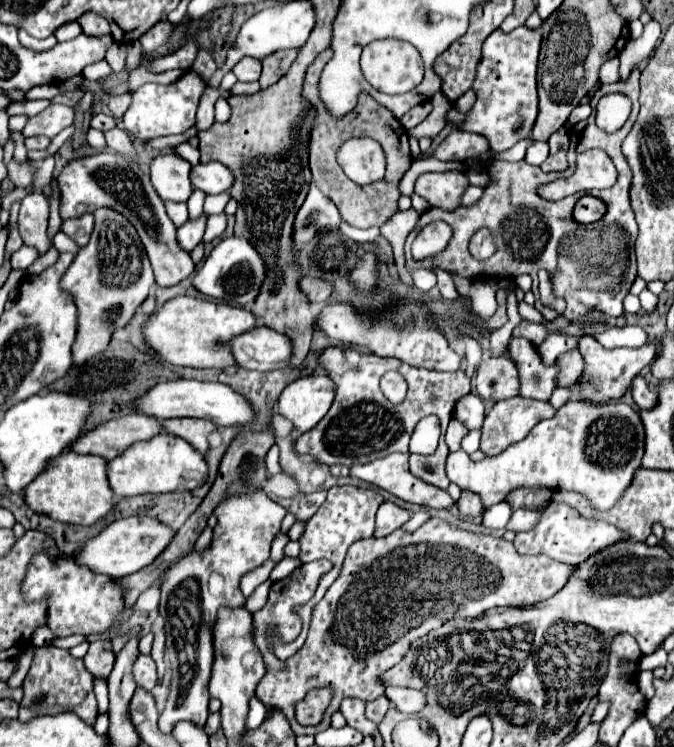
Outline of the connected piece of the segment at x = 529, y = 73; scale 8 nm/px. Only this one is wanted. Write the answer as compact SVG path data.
M516 27L510 33L496 29L482 45L482 57L476 67L476 79L472 89L478 95L474 107L468 113L450 109L446 121L462 131L484 135L492 151L506 151L522 139L530 137L538 115L538 93L536 93L536 67L540 53L542 33L540 29Z

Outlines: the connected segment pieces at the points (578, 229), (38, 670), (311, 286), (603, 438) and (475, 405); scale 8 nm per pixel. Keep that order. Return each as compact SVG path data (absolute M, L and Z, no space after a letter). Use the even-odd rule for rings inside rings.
M636 67L636 69L632 69L632 73L626 81L618 81L614 85L600 85L600 89L590 99L590 105L596 107L598 99L608 93L618 91L618 93L628 95L632 99L632 113L622 129L618 129L616 133L606 133L606 131L598 129L598 125L594 123L594 113L590 119L580 121L578 125L574 125L570 129L572 147L570 147L568 155L576 155L578 149L596 149L598 147L598 149L604 149L612 157L612 161L618 169L616 187L598 191L598 197L608 203L608 211L600 221L590 223L590 225L566 221L566 199L546 201L536 193L536 189L540 185L550 181L550 179L546 179L546 175L542 173L540 167L530 165L526 161L518 161L518 163L492 161L488 167L492 183L486 187L484 195L478 203L474 203L470 207L458 207L452 213L432 207L420 215L414 231L406 239L406 267L408 269L414 269L418 265L424 267L426 261L412 259L410 243L414 241L420 225L428 225L430 221L442 219L454 227L454 237L450 239L448 247L442 253L438 253L434 259L428 259L430 267L438 265L444 271L454 271L462 277L472 277L472 279L478 279L480 275L498 279L498 277L508 277L508 275L512 277L512 275L522 275L522 273L530 273L532 277L536 277L540 269L546 269L550 273L554 297L564 297L568 303L564 315L584 315L590 309L598 309L606 315L620 317L624 313L622 301L628 295L628 291L636 279L634 241L638 235L638 225L634 221L634 211L630 207L630 197L628 197L630 183L632 183L632 171L620 151L620 145L622 145L624 137L630 133L630 129L638 117L638 91L640 91L638 79L640 79L640 69ZM482 227L492 229L492 233L496 235L498 251L490 259L480 261L470 255L466 247L468 247L468 241L472 235Z
M42 647L36 651L32 667L22 683L24 699L20 701L20 705L32 709L34 715L58 715L58 713L72 711L84 723L94 727L98 717L98 707L96 707L96 697L92 687L94 687L94 675L88 673L82 659L72 657L64 649Z
M300 277L300 291L308 297L310 303L326 303L326 301L330 301L334 287L324 279Z
M570 399L566 405L562 405L550 419L540 421L526 439L510 445L504 453L496 457L486 457L478 463L470 461L466 451L456 451L448 455L446 461L446 473L452 483L456 483L462 491L470 491L472 495L478 495L484 509L500 503L508 491L514 491L516 487L550 487L554 491L578 491L590 499L590 503L606 511L610 509L616 499L626 491L628 483L632 481L632 475L636 467L640 467L640 459L644 455L644 427L640 423L640 417L632 407L626 403L608 403L608 405L592 405L592 403L580 403L580 399Z
M468 393L464 395L456 407L454 407L454 417L468 429L476 429L484 421L484 403L478 395Z

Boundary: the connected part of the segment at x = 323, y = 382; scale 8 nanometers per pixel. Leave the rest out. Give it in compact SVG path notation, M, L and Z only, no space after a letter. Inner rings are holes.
M310 375L292 381L278 399L278 413L292 421L300 433L310 431L328 413L334 399L334 383L328 375Z

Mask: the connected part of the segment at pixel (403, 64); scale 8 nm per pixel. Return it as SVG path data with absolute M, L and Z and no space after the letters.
M380 39L372 41L368 47L362 51L362 73L368 79L368 83L382 91L382 93L402 93L402 91L412 91L424 77L424 65L420 59L420 53L404 41L398 39Z

